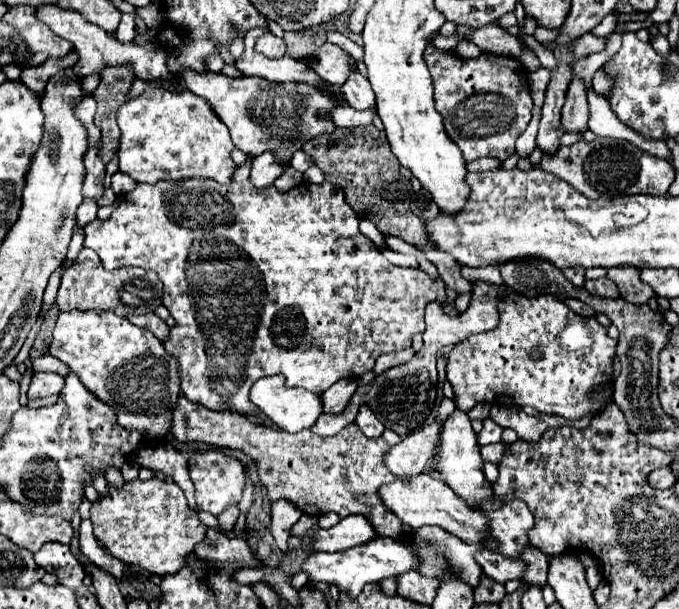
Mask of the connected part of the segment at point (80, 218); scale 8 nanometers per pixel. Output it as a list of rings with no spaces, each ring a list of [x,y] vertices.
[[[83,200],[81,206],[77,208],[77,224],[79,224],[79,226],[87,226],[91,220],[97,218],[97,210],[99,210],[97,202],[93,202],[93,200]]]

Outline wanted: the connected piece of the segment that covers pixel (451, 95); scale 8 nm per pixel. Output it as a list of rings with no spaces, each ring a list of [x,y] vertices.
[[[431,44],[425,52],[425,62],[429,66],[435,86],[435,108],[443,116],[445,132],[461,148],[463,158],[467,162],[483,156],[493,156],[501,160],[509,158],[515,152],[517,138],[526,130],[532,118],[533,100],[529,77],[523,70],[523,64],[519,60],[511,60],[509,56],[487,56],[487,54],[475,60],[455,60],[451,52],[437,50]]]

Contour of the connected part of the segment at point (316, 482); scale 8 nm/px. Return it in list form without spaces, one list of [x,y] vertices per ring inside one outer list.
[[[181,396],[177,400],[177,410],[173,410],[173,434],[181,442],[193,442],[195,440],[195,442],[207,442],[207,444],[219,446],[219,448],[221,446],[239,448],[245,454],[249,454],[251,458],[255,458],[259,478],[267,486],[271,502],[285,498],[285,500],[293,502],[301,512],[315,514],[315,516],[321,516],[321,514],[331,512],[331,510],[337,512],[341,518],[349,516],[349,514],[363,514],[373,524],[373,528],[379,536],[391,536],[395,540],[399,540],[399,536],[403,532],[411,532],[409,528],[403,528],[403,522],[395,514],[391,514],[377,496],[377,490],[381,484],[397,480],[397,476],[393,476],[383,464],[385,448],[389,448],[387,442],[383,438],[363,436],[363,432],[359,432],[357,424],[349,424],[339,434],[325,436],[325,438],[313,434],[307,428],[301,432],[295,432],[295,434],[287,434],[283,430],[255,424],[243,414],[229,412],[229,410],[223,410],[223,412],[221,410],[209,410],[203,404],[195,404],[195,402],[187,400],[185,396]]]

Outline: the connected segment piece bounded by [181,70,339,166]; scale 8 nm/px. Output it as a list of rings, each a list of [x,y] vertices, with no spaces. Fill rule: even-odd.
[[[183,72],[181,88],[189,88],[197,96],[209,100],[215,108],[217,116],[229,126],[233,144],[245,152],[259,156],[265,150],[273,152],[275,160],[281,166],[287,166],[297,142],[307,142],[319,134],[331,134],[335,124],[331,120],[331,112],[339,106],[335,96],[319,86],[303,84],[303,82],[269,82],[259,76],[245,76],[245,78],[229,78],[223,74],[197,74],[197,72]],[[279,142],[293,142],[291,146],[281,146]]]

